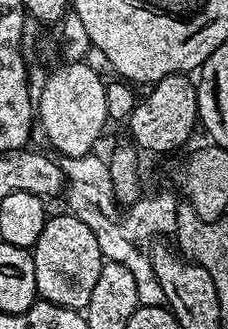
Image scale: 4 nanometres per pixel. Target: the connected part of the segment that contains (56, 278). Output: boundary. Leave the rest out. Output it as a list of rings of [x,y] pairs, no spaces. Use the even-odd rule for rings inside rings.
[[[73,214],[48,218],[45,229],[41,229],[41,237],[37,237],[33,254],[38,298],[82,312],[89,305],[89,297],[97,286],[97,277],[101,277],[105,262],[97,237],[93,237],[89,225]]]

